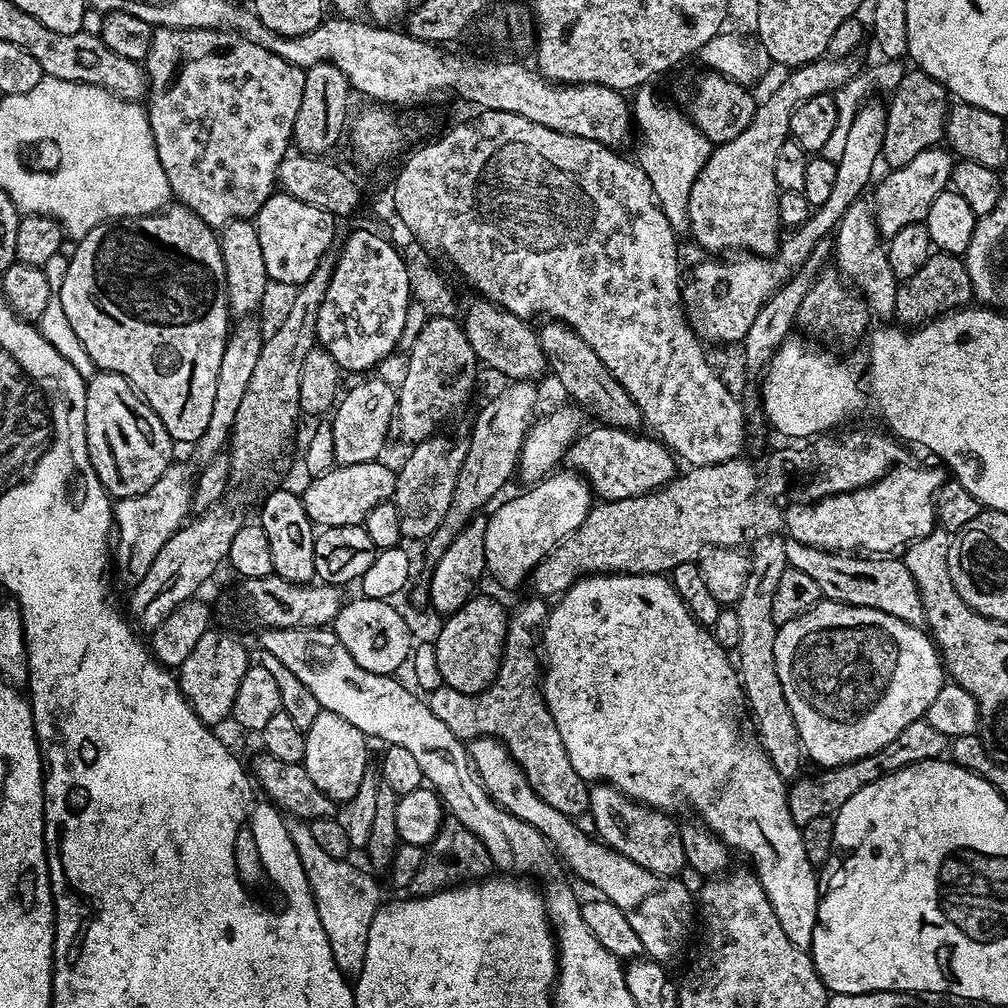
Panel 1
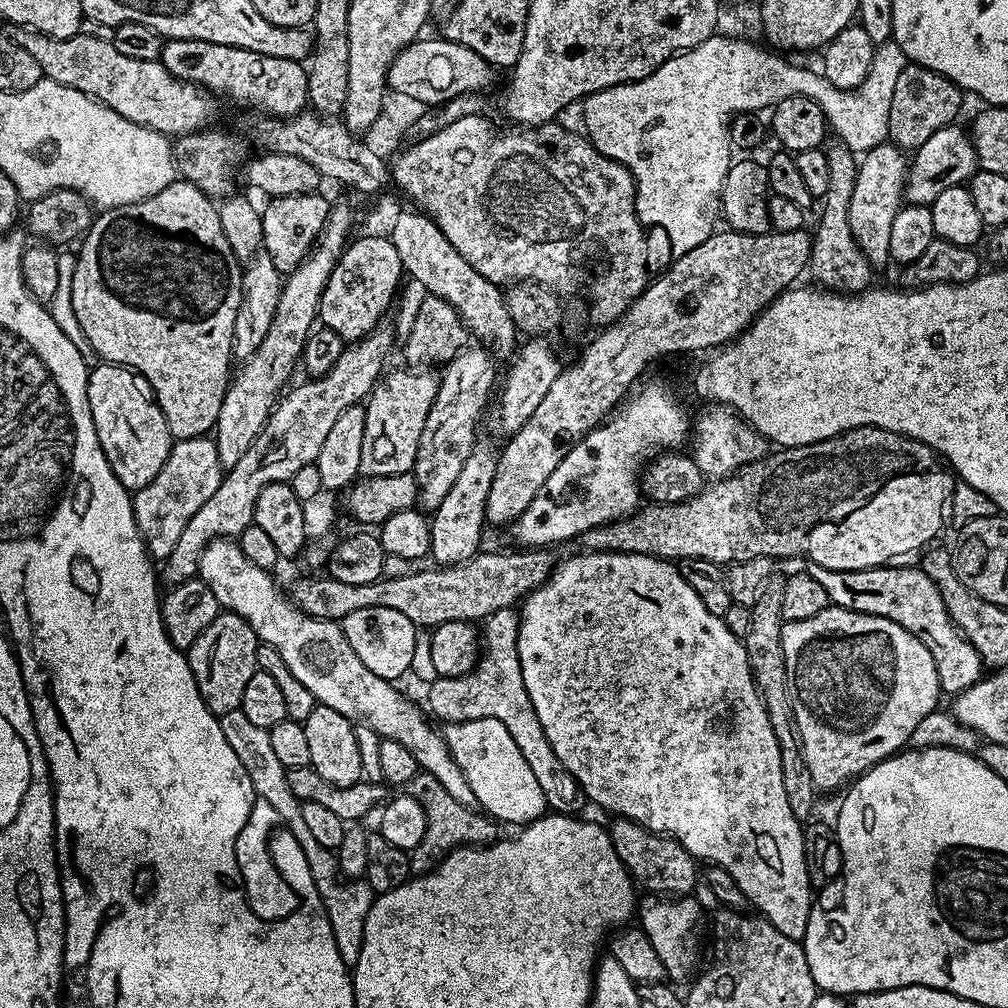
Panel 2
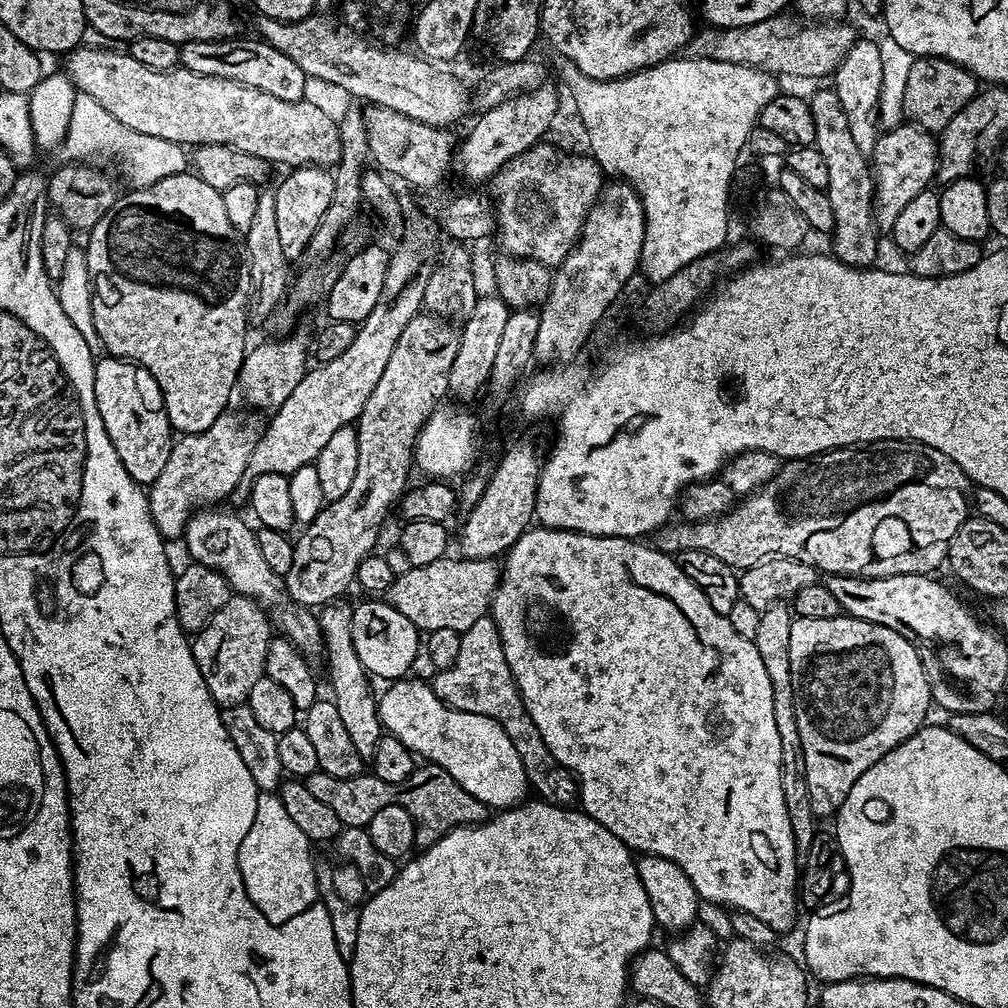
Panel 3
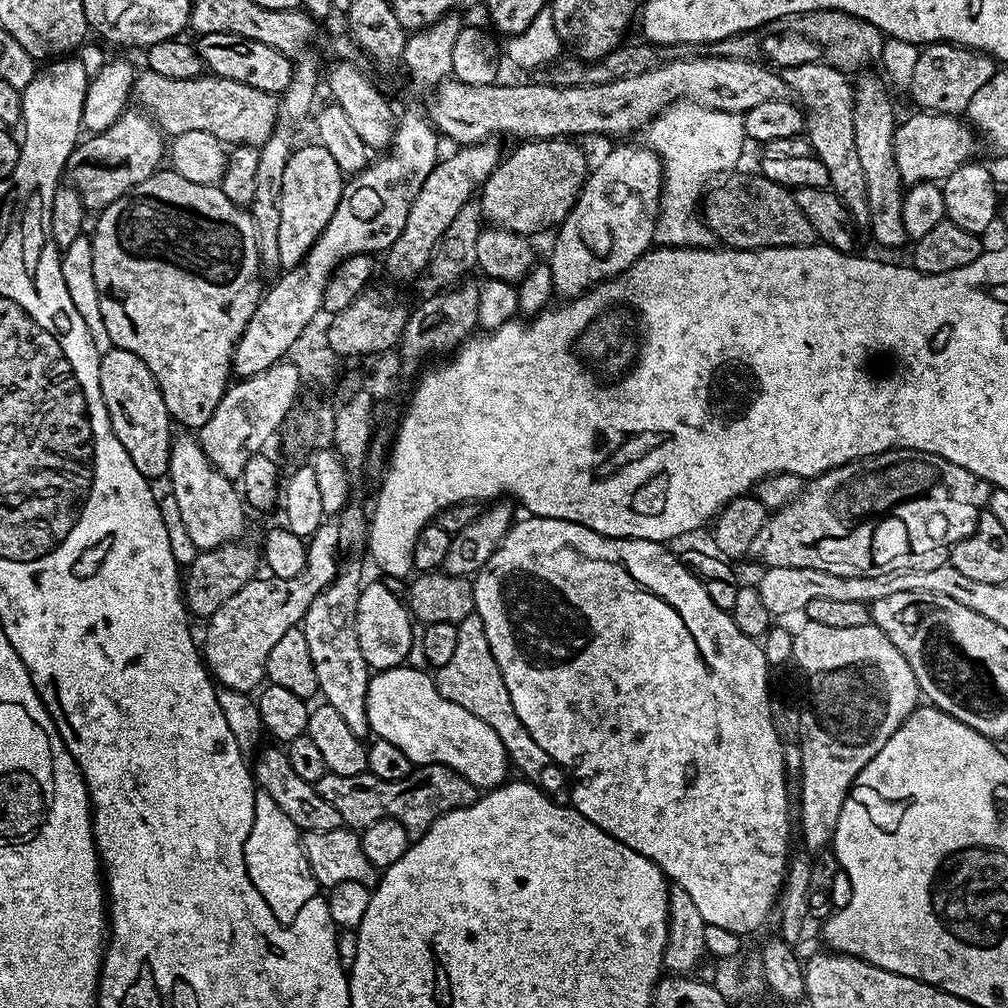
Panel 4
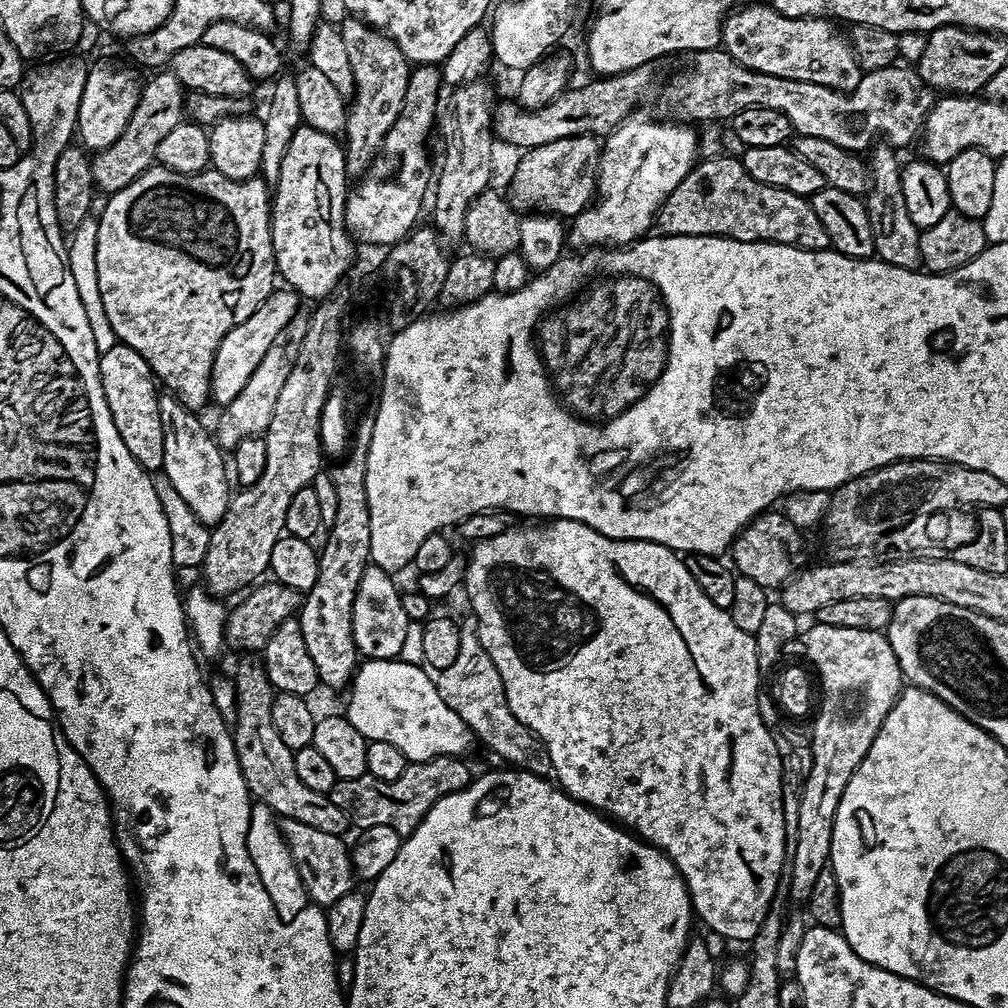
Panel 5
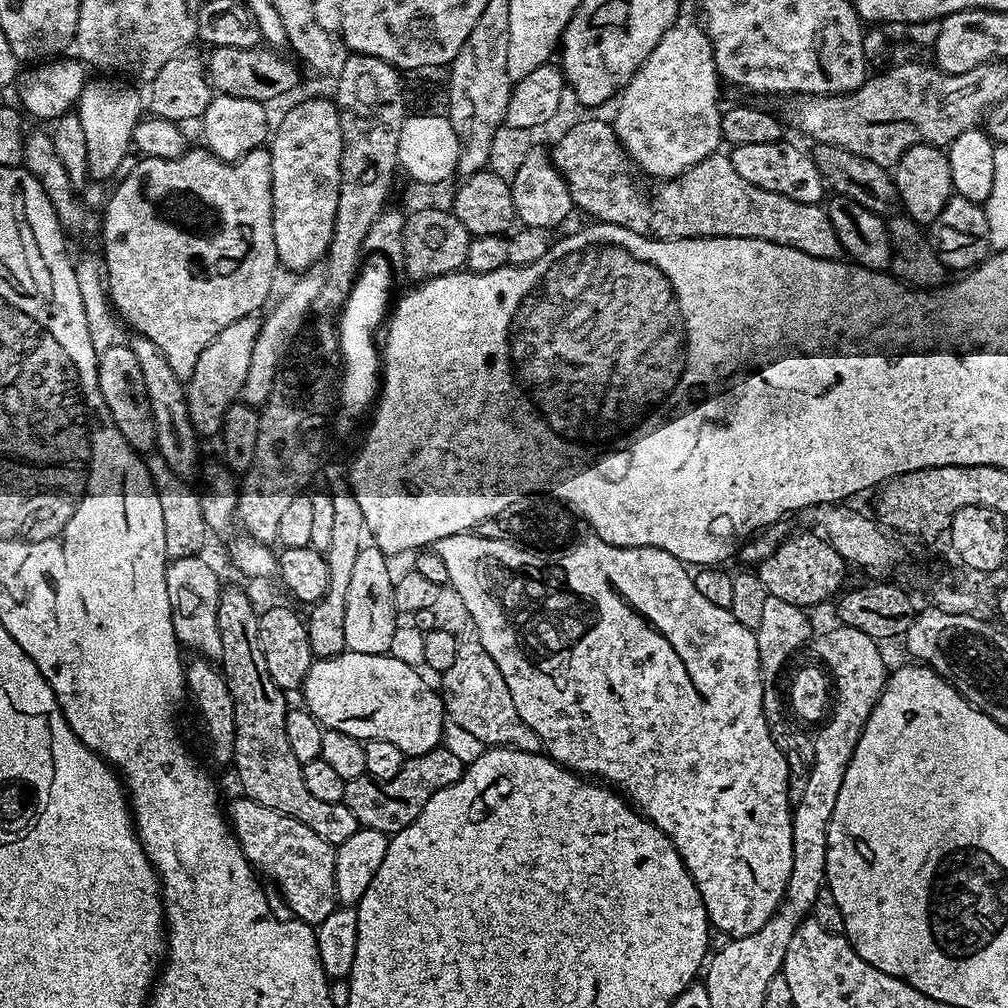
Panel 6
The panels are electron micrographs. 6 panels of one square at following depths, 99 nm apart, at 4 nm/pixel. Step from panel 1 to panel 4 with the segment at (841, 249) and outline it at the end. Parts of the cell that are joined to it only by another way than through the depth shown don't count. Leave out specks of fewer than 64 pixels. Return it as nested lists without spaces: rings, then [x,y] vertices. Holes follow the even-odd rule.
[[[923,110],[913,111],[913,116],[908,116],[899,121],[894,134],[894,162],[898,166],[898,174],[904,179],[905,185],[920,184],[924,180],[943,182],[958,170],[958,166],[969,163],[973,159],[972,151],[978,148],[978,137],[971,127],[960,116],[947,116],[937,112]]]

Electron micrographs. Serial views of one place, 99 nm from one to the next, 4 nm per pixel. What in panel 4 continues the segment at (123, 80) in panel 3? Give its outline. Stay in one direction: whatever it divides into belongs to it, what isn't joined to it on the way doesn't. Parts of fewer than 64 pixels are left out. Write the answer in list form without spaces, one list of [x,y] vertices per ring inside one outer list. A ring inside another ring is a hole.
[[[145,71],[143,75],[135,77],[134,100],[152,117],[160,131],[169,137],[173,138],[190,130],[209,131],[225,146],[259,149],[276,128],[278,100],[273,93],[211,74],[201,74],[185,80],[162,78],[162,74],[149,71]]]

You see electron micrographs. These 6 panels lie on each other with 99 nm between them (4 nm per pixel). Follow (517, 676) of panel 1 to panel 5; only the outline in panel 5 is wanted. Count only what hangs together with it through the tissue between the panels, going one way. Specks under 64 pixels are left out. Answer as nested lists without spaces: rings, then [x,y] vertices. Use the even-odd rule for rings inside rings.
[[[468,618],[460,624],[461,641],[458,655],[446,669],[442,669],[435,677],[435,684],[442,700],[462,718],[477,741],[480,740],[496,756],[501,756],[505,765],[520,769],[521,772],[538,774],[545,778],[553,775],[550,754],[546,746],[529,728],[510,710],[506,702],[506,690],[502,686],[502,674],[498,674],[498,666],[490,662],[490,654],[482,646],[476,633],[475,619]]]

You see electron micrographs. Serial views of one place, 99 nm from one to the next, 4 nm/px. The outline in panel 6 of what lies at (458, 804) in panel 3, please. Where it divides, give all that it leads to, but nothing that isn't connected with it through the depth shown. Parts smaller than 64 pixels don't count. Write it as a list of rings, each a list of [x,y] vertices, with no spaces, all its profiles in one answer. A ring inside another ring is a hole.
[[[439,746],[430,749],[428,753],[407,757],[395,778],[379,780],[365,774],[353,780],[345,780],[342,802],[354,813],[354,818],[358,818],[361,826],[395,834],[410,826],[410,822],[422,814],[422,806],[426,806],[426,802],[430,802],[438,790],[458,782],[465,767],[450,750]]]

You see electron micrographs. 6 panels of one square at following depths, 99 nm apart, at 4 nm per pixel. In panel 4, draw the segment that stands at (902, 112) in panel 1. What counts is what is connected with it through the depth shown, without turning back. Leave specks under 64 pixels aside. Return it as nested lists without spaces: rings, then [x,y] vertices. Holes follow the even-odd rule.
[[[930,44],[920,48],[910,95],[917,109],[947,116],[967,113],[970,98],[998,71],[997,61],[985,52],[963,48],[960,44]]]

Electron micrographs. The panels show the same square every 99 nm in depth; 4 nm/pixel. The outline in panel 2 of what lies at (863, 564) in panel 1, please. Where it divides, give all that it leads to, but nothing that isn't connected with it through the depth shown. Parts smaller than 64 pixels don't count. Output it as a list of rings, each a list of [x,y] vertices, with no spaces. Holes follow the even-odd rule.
[[[812,564],[810,571],[814,578],[818,578],[818,583],[826,589],[828,599],[835,607],[878,618],[890,618],[890,622],[898,622],[898,626],[914,634],[914,638],[918,638],[934,658],[941,693],[955,694],[974,686],[982,679],[980,655],[970,641],[956,629],[946,610],[946,602],[942,602],[938,586],[930,582],[923,567],[894,567],[896,566],[839,572]]]

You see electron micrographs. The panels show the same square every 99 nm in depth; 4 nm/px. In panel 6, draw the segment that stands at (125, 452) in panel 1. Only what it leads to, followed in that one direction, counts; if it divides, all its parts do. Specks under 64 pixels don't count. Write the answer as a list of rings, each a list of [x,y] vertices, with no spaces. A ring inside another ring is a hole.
[[[117,342],[114,347],[99,353],[96,366],[102,398],[112,415],[112,424],[118,426],[122,438],[137,454],[148,454],[156,448],[156,427],[152,411],[146,398],[142,382],[142,370],[138,370],[138,358],[134,358],[131,347]]]

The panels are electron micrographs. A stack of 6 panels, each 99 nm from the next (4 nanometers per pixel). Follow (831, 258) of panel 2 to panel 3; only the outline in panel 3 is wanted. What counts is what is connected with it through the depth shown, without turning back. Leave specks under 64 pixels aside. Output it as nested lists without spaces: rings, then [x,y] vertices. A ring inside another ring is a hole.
[[[834,90],[816,92],[810,96],[812,113],[814,114],[814,134],[816,135],[815,147],[818,154],[826,161],[830,182],[826,189],[830,198],[830,207],[834,210],[834,226],[830,233],[832,239],[831,255],[843,264],[853,264],[856,268],[871,268],[877,263],[876,255],[880,252],[880,240],[876,219],[872,214],[872,198],[875,195],[875,181],[872,175],[872,166],[869,157],[858,145],[850,134],[850,122],[846,122],[846,110],[842,110],[842,102],[838,102],[838,94]]]

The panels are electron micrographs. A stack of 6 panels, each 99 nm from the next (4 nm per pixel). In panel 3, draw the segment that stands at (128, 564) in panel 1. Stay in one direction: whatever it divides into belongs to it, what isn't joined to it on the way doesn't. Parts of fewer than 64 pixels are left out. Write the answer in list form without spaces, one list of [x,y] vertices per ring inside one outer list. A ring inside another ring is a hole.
[[[225,410],[214,426],[201,432],[181,435],[173,443],[170,459],[166,461],[162,474],[158,474],[158,478],[147,489],[154,526],[158,526],[165,541],[179,541],[193,512],[224,502],[220,500],[227,501],[233,490],[241,487],[250,454],[259,440],[260,432],[252,429],[248,421],[240,421],[232,410]]]

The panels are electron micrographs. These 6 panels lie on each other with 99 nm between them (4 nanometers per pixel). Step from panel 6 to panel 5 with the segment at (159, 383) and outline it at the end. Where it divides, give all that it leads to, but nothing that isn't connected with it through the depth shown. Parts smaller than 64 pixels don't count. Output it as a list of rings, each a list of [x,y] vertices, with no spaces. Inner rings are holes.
[[[171,394],[160,396],[158,410],[162,418],[162,442],[164,443],[164,466],[162,471],[170,478],[171,485],[178,490],[179,497],[190,506],[190,510],[207,526],[215,526],[226,514],[228,504],[234,495],[228,489],[230,472],[224,469],[226,456],[213,433],[199,420],[193,409],[182,406]]]

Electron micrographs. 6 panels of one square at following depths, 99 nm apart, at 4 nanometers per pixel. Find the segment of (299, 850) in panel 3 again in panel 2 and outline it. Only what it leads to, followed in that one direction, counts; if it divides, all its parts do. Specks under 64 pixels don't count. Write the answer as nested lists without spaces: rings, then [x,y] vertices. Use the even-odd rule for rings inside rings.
[[[258,798],[252,803],[246,826],[242,826],[236,839],[236,865],[240,871],[240,882],[244,886],[244,897],[248,899],[252,913],[263,920],[284,920],[295,914],[296,907],[300,904],[299,896],[294,894],[294,890],[290,890],[290,886],[286,886],[286,878],[282,878],[275,860],[272,859],[273,845],[270,841],[280,823],[278,810],[274,810],[270,802]]]

